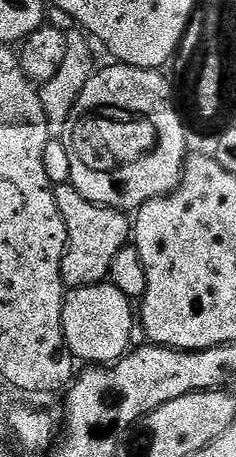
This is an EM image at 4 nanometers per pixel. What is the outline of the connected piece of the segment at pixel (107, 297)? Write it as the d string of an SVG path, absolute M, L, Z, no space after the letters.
M112 283L86 285L80 289L72 289L63 299L63 334L67 345L71 349L71 356L80 362L87 363L114 363L132 348L131 328L136 328L137 317L131 314L133 301L126 297L117 286Z

